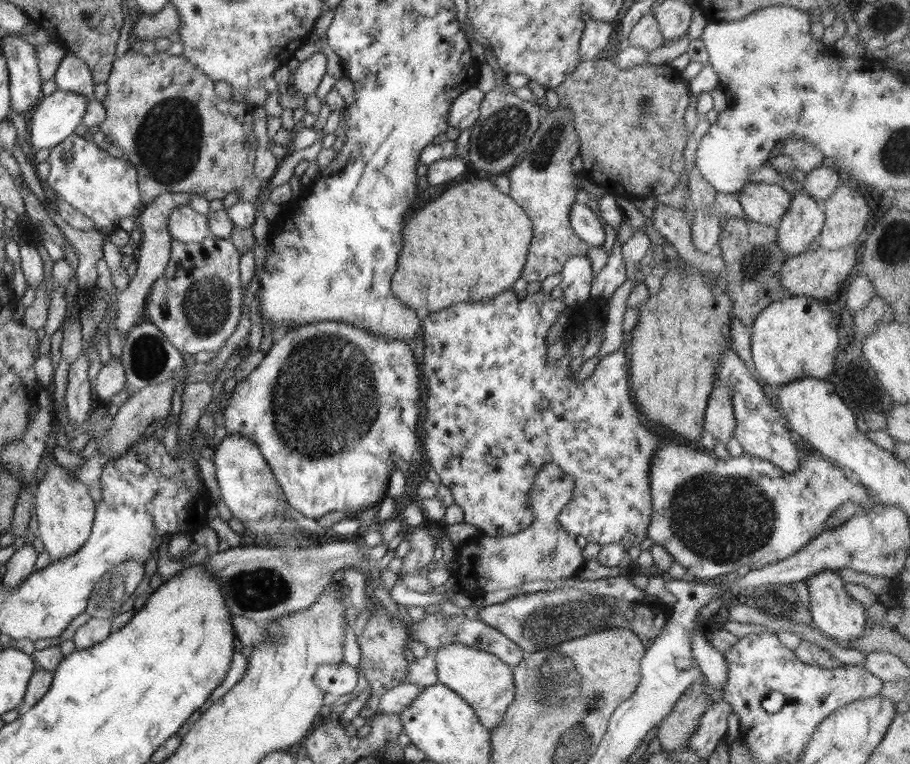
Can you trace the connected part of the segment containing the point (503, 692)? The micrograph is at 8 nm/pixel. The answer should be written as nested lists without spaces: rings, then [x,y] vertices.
[[[456,643],[438,649],[433,655],[436,658],[437,682],[461,696],[474,709],[484,728],[492,731],[500,726],[515,697],[513,668],[491,653]]]

